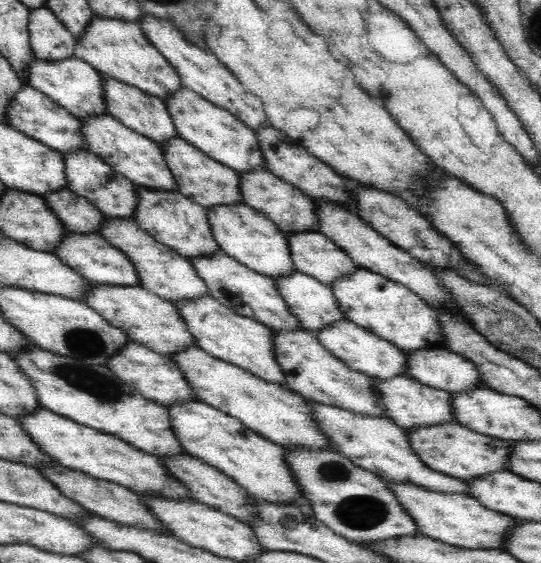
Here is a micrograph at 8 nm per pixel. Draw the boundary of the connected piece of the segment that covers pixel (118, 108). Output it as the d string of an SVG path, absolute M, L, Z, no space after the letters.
M102 75L102 81L104 82L105 90L105 105L107 105L107 111L109 115L119 120L121 124L127 126L130 130L149 138L157 145L166 145L179 138L179 133L173 125L173 119L167 111L166 104L155 96L148 96L139 89L131 87L131 85L123 84L115 79L111 79L105 75Z

